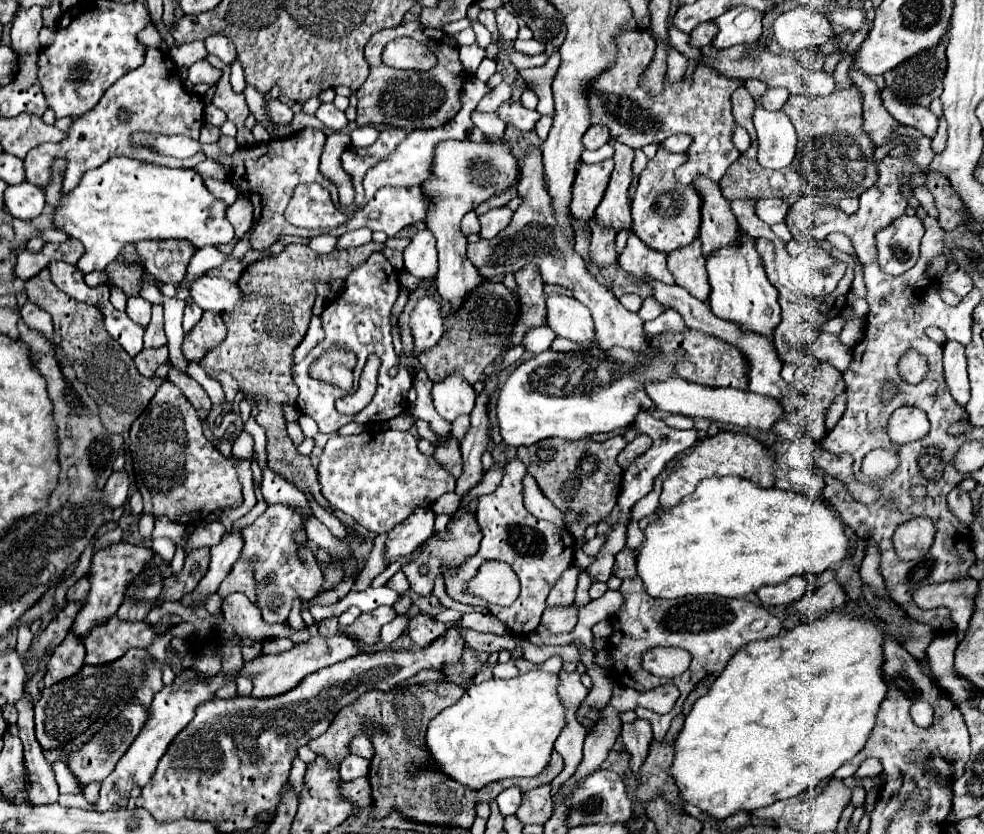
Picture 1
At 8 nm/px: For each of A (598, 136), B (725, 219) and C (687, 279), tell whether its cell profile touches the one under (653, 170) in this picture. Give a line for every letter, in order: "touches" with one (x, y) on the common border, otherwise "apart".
A: apart
B: touches (700, 207)
C: touches (683, 245)

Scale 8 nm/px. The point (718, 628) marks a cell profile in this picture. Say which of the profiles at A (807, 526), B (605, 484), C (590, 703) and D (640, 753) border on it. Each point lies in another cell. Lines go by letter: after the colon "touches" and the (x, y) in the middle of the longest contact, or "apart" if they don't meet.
A: touches (656, 597)
B: apart
C: touches (611, 677)
D: touches (649, 723)

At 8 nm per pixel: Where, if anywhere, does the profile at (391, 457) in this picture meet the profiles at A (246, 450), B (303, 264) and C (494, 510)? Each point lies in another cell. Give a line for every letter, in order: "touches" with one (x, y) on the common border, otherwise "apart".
A: apart
B: touches (320, 491)
C: apart

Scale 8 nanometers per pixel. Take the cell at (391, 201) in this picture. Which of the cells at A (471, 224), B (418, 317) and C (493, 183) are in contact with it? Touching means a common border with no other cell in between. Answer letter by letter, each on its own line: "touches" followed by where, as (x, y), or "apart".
A: apart
B: apart
C: touches (429, 201)

